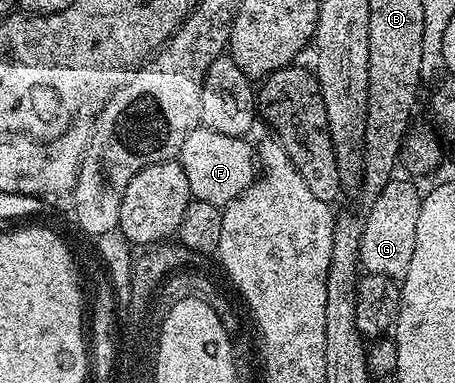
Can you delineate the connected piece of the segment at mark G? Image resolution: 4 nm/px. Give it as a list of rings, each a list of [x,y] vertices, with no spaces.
[[[400,176],[393,177],[392,181],[378,192],[378,196],[371,199],[372,207],[368,215],[363,215],[362,240],[360,241],[360,266],[367,273],[386,276],[387,278],[403,279],[404,273],[410,268],[410,256],[414,256],[414,236],[418,232],[418,212],[420,211],[421,191],[416,191],[415,181],[403,182]]]

